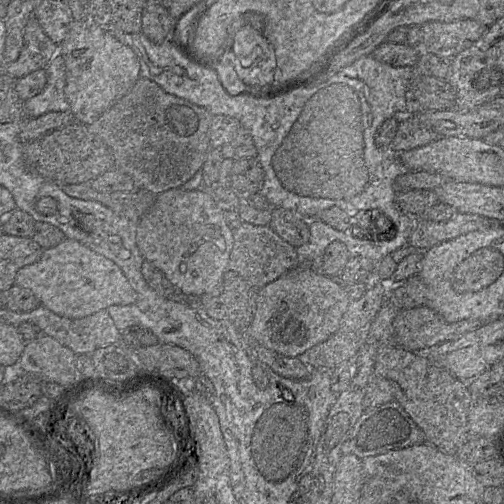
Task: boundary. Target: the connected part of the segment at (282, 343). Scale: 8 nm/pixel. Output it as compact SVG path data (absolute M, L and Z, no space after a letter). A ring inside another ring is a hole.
M295 267L258 290L255 315L244 335L252 336L258 343L282 356L298 358L339 330L350 302L345 289L334 278L310 268Z

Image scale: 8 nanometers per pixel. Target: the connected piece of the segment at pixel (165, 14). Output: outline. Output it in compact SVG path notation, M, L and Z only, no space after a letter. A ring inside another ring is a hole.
M147 1L142 14L142 31L152 42L161 44L174 38L174 20L168 10L153 1Z

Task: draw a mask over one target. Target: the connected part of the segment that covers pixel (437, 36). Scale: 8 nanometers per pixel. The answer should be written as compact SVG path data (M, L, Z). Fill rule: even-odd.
M473 20L453 22L427 22L420 26L420 44L416 47L419 55L426 53L440 58L453 58L463 50L471 47L485 33L487 27Z

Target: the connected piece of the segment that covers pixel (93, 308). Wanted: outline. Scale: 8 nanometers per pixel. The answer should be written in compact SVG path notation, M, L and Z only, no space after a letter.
M68 238L44 249L37 262L19 269L15 285L30 290L41 306L68 319L81 319L112 305L136 301L136 292L113 261Z

